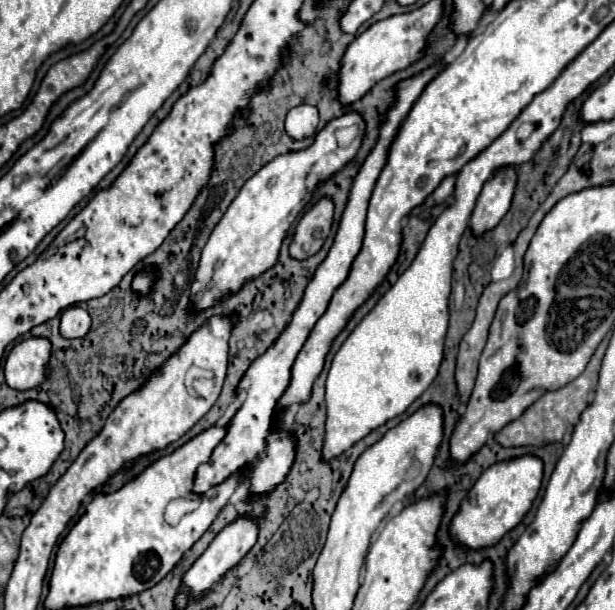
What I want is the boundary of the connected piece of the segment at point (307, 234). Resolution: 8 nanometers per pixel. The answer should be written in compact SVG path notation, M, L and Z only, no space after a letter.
M321 199L317 201L311 211L307 211L293 233L293 241L289 245L289 257L293 259L307 259L315 255L323 241L327 239L333 223L333 201Z

